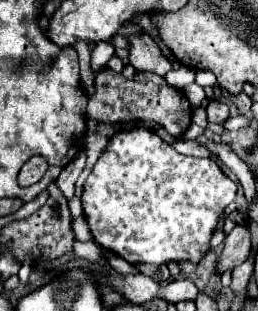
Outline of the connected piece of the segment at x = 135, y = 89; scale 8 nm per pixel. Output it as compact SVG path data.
M103 68L95 74L95 92L89 96L87 118L109 124L129 120L155 120L169 134L181 136L191 124L191 112L185 94L179 92L181 90L171 88L161 76L153 72L137 72L137 80L127 80L123 74Z

